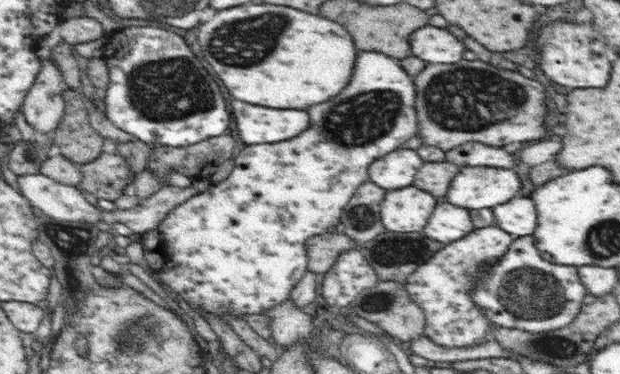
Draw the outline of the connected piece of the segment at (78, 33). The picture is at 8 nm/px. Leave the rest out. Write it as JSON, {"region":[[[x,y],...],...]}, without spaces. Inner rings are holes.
{"region":[[[87,16],[68,18],[61,20],[52,32],[42,37],[37,42],[36,54],[38,59],[49,59],[51,51],[60,46],[60,43],[68,43],[70,46],[90,42],[102,38],[104,28],[99,21]]]}

